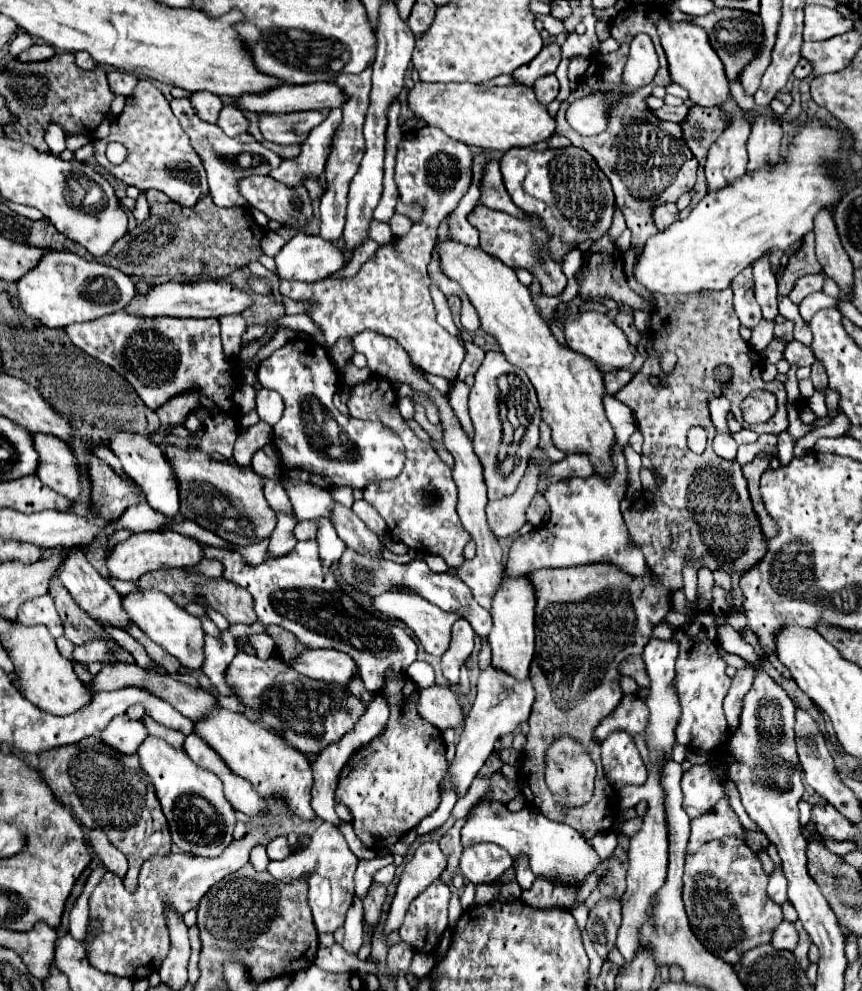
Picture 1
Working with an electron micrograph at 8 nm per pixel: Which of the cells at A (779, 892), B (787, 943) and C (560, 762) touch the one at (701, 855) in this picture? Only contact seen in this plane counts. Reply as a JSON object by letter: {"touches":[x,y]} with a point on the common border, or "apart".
{"A":{"touches":[769,896]},"B":{"touches":[773,931]},"C":"apart"}

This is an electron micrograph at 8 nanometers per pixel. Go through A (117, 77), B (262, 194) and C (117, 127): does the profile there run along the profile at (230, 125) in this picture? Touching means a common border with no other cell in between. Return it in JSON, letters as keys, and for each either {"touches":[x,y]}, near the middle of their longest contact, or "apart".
{"A":"apart","B":"apart","C":"apart"}

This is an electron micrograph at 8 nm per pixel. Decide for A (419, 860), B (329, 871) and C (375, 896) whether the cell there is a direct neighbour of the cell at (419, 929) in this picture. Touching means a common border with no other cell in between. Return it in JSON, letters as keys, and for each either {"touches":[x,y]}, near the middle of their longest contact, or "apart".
{"A":{"touches":[413,900]},"B":"apart","C":"apart"}

